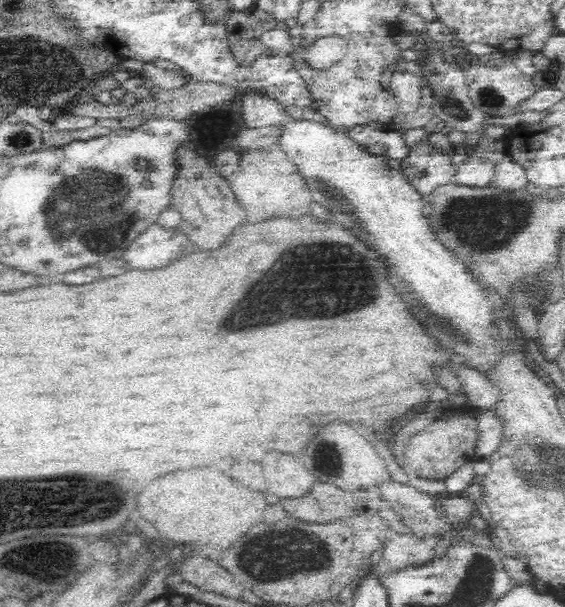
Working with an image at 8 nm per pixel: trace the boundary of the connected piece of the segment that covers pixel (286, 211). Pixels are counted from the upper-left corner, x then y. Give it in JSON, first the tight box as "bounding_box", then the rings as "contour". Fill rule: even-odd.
{"bounding_box":[228,143,312,223],"contour":[[[279,143],[243,151],[237,170],[228,176],[234,196],[244,207],[250,223],[260,223],[272,217],[292,217],[292,213],[298,217],[298,213],[308,211],[312,197],[304,181],[297,165],[290,161]]]}

